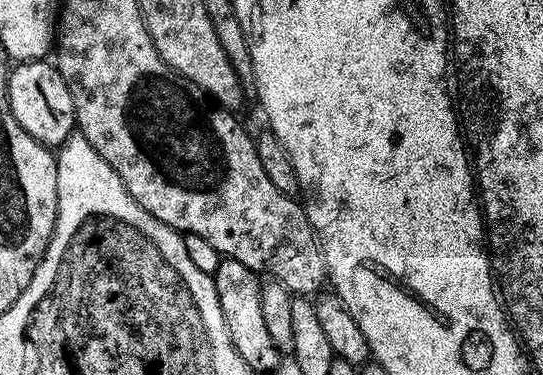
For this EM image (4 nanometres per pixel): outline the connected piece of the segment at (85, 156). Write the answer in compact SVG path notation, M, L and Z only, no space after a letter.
M76 133L72 138L67 139L59 148L56 155L56 168L58 169L58 199L96 199L96 211L108 211L108 215L121 215L122 218L128 219L128 223L136 223L140 231L148 231L156 243L160 243L160 251L168 255L168 260L172 262L172 267L188 279L188 287L192 287L192 295L196 295L196 303L200 303L200 311L204 311L204 319L221 319L222 305L218 301L218 289L213 276L202 273L202 269L194 266L194 260L190 258L190 253L186 250L186 241L181 232L175 231L170 225L158 221L126 189L126 185L110 169L108 162L101 157L95 149L86 142L83 135Z

